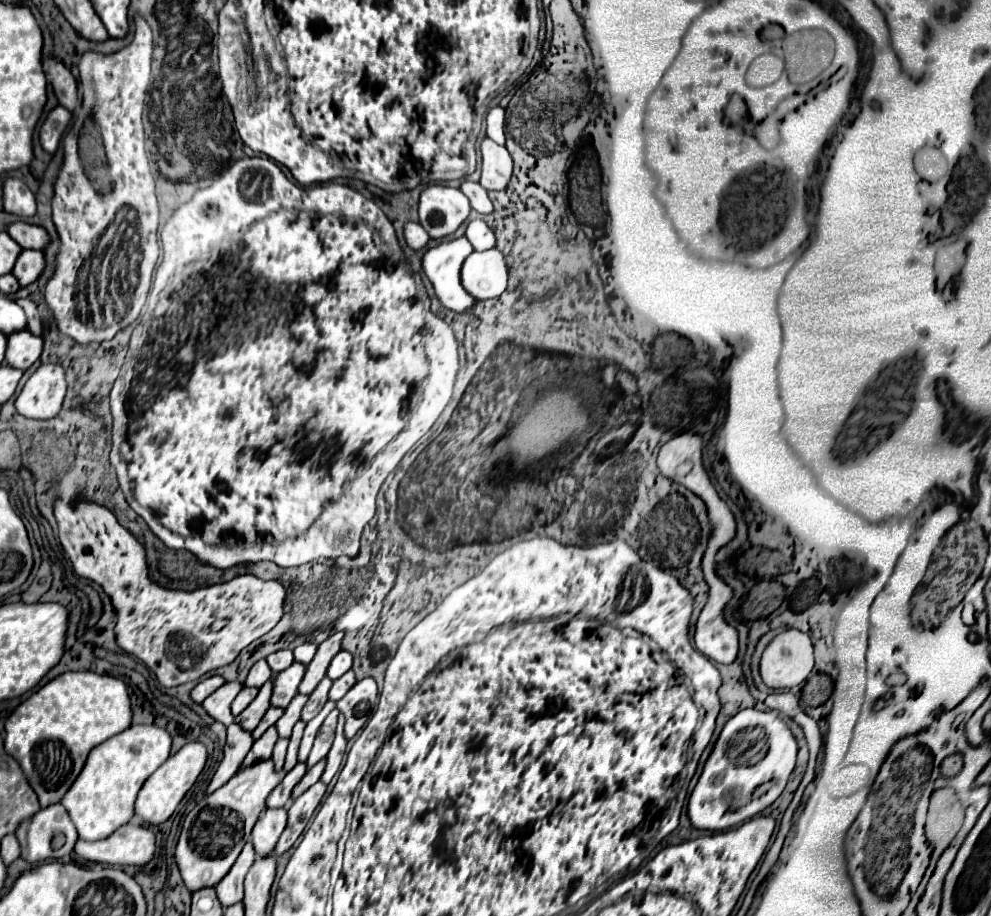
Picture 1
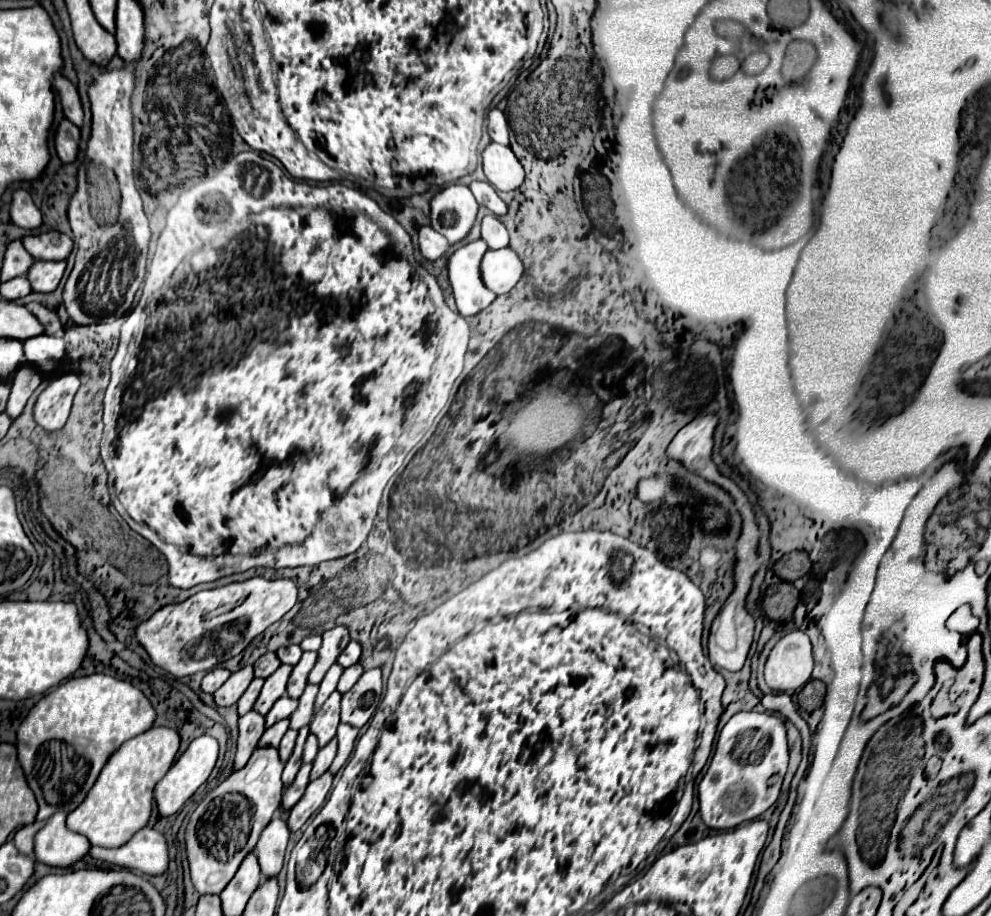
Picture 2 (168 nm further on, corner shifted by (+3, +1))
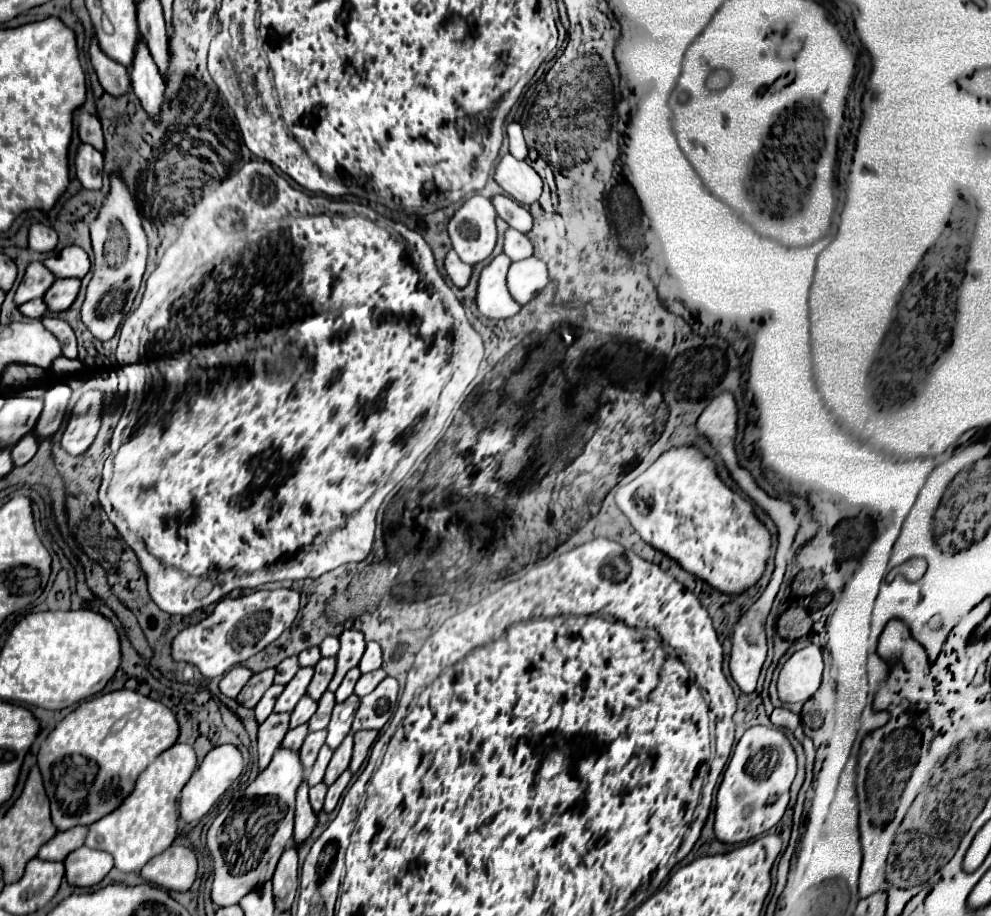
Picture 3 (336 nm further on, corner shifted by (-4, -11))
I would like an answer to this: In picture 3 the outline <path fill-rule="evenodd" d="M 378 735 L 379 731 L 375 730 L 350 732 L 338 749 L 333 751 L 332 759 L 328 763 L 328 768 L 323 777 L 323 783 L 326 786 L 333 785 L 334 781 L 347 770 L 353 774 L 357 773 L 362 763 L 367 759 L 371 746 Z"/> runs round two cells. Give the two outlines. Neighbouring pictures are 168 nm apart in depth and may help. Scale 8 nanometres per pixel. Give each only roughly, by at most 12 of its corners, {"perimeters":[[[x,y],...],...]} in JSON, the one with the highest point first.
{"perimeters":[[[379,731],[353,733],[348,770],[357,773]],[[350,732],[332,759],[323,777],[326,786],[333,785],[348,770],[352,752]]]}

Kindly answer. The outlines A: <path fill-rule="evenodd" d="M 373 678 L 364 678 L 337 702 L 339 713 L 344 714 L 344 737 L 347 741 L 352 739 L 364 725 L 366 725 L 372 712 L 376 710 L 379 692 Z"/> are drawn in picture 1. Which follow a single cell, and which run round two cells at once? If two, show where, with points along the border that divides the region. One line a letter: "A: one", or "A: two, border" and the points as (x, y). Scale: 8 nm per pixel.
A: one

